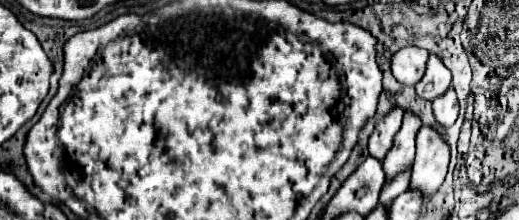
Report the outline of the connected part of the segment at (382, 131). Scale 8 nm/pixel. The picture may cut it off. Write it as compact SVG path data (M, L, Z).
M392 109L380 123L376 123L376 129L370 135L370 143L368 143L368 151L370 157L376 157L378 161L384 161L386 153L392 147L394 135L398 133L400 125L402 125L402 111L400 109Z

